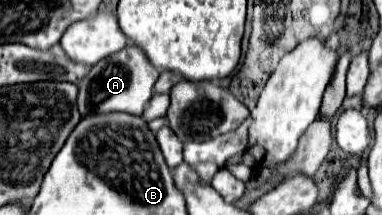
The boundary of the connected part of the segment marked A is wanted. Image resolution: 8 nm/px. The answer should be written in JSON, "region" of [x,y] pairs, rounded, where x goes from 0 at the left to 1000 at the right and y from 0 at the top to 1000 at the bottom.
{"region":[[[332,214],[296,260],[280,260],[259,298],[249,298],[233,344],[207,391],[202,502],[212,540],[233,540],[238,521],[332,521],[369,540],[380,484],[401,447],[401,391],[416,363],[416,326],[395,316],[395,288],[374,242],[353,214]]]}

